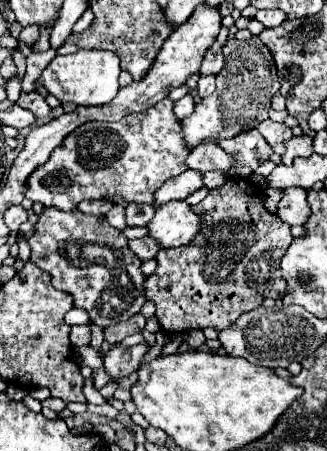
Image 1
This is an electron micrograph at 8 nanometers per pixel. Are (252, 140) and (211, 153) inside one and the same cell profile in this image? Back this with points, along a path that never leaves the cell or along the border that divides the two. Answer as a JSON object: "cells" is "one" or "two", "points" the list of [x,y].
{"cells":"two","points":[[218,143],[227,154],[234,158],[236,163],[235,172]]}

